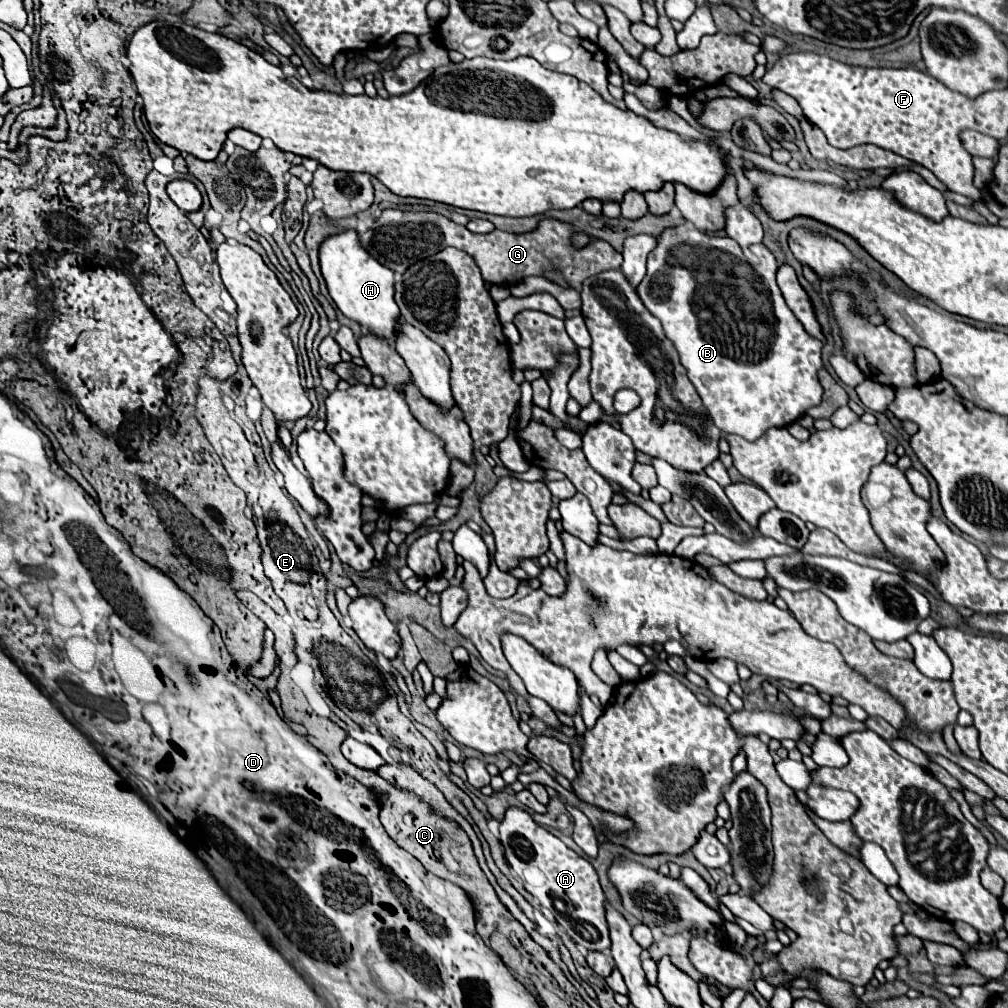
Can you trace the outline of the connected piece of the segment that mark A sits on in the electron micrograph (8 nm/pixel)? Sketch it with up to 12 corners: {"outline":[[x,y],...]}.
{"outline":[[507,808],[499,834],[525,890],[573,942],[609,948],[605,894],[587,858]]}

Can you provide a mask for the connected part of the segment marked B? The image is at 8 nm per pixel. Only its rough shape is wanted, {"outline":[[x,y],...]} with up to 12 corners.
{"outline":[[665,228],[637,288],[715,426],[821,404],[765,244]]}

